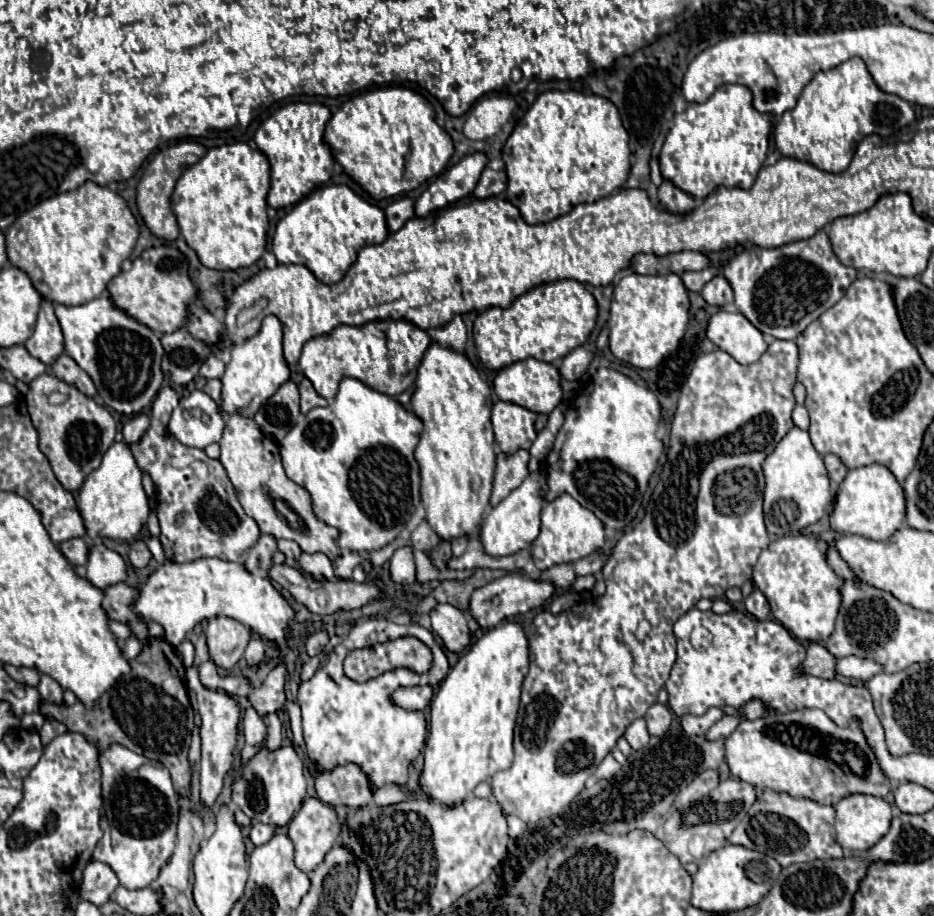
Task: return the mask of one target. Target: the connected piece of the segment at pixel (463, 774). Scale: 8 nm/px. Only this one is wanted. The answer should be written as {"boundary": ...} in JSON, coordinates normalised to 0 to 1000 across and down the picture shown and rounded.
{"boundary":[[[535,680],[522,687],[490,719],[471,746],[460,767],[460,800],[454,816],[454,840],[450,844],[452,864],[478,881],[493,879],[507,859],[522,853],[533,840],[544,840],[550,829],[549,805],[552,778],[557,770],[557,746],[565,735],[565,698],[555,680]]]}

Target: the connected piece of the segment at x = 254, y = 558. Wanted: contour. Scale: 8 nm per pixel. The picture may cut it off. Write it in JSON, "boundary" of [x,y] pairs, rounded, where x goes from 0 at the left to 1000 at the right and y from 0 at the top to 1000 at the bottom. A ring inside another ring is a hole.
{"boundary":[[[279,583],[274,595],[263,604],[261,619],[270,626],[283,626],[291,617],[296,602],[298,602],[296,588],[290,584]]]}

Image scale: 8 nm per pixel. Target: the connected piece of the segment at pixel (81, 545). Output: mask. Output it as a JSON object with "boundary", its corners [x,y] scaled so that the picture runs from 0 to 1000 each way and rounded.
{"boundary":[[[79,586],[79,588],[64,593],[64,602],[79,619],[88,619],[94,612],[94,595],[88,586]]]}

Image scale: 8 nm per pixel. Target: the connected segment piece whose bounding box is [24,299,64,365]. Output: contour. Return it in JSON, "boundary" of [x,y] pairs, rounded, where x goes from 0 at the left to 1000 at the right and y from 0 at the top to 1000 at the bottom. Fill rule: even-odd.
{"boundary":[[[45,329],[41,340],[41,350],[34,368],[26,374],[30,385],[45,394],[47,398],[56,398],[64,385],[69,383],[69,366],[64,353],[58,344],[58,333],[54,329]]]}

